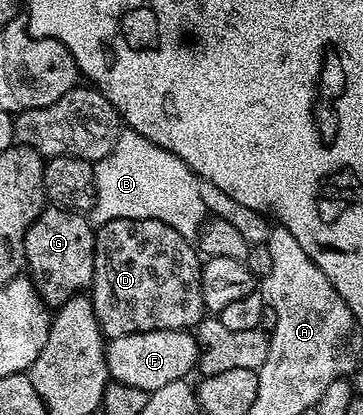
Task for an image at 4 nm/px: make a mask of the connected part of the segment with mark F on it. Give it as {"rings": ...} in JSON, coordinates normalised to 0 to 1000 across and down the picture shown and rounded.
{"rings":[[[446,793],[430,800],[364,802],[353,810],[320,812],[295,827],[292,884],[300,908],[317,918],[386,935],[402,947],[419,947],[457,925],[521,908],[521,899],[543,884],[554,836],[543,812],[512,795]]]}

